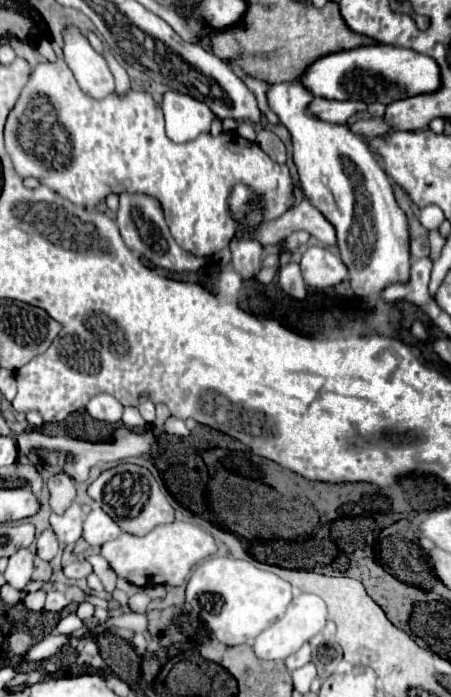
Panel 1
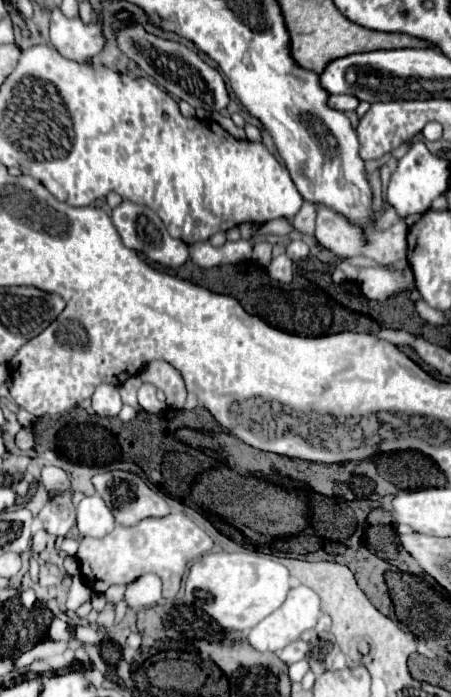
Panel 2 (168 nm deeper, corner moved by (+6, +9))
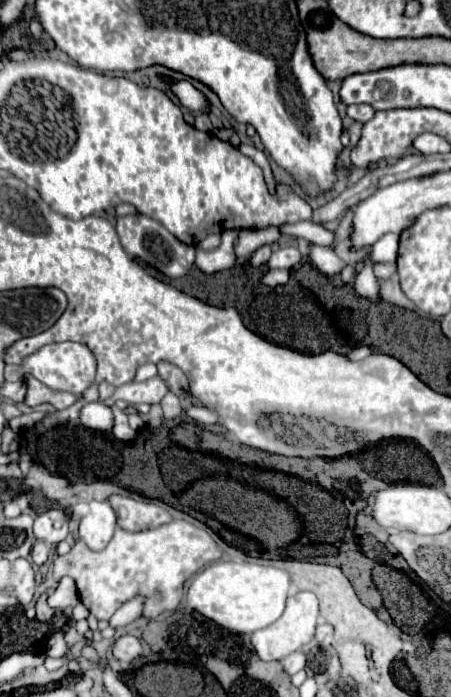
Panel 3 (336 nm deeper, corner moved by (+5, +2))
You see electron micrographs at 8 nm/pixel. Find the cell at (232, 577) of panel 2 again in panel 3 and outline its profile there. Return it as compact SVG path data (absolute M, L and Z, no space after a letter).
M216 561L200 571L188 589L188 607L234 633L254 633L272 625L282 613L288 597L290 577L284 569L256 563Z

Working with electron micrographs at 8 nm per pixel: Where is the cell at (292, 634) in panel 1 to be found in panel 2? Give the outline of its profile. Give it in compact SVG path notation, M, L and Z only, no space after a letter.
M297 586L289 592L287 600L279 610L275 610L271 616L267 616L249 632L249 644L259 652L277 652L285 648L289 642L297 640L305 630L311 630L317 624L317 620L319 620L319 596L307 586Z

